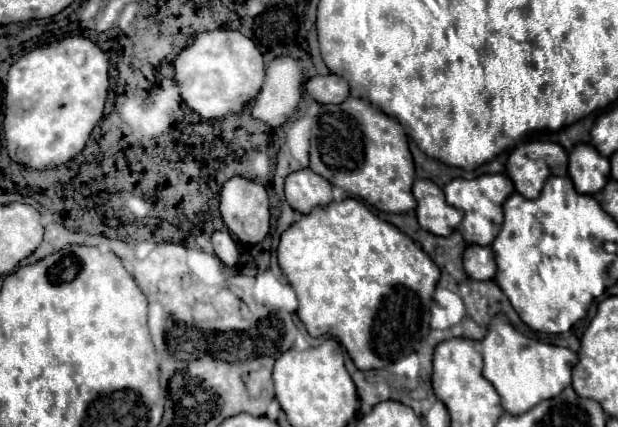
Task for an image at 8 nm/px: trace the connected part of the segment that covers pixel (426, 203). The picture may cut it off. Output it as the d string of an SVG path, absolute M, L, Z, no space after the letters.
M416 179L412 193L418 201L416 217L418 217L418 223L422 229L430 231L432 235L446 237L458 227L462 213L458 213L458 209L446 205L444 193L436 183L432 183L428 179Z

